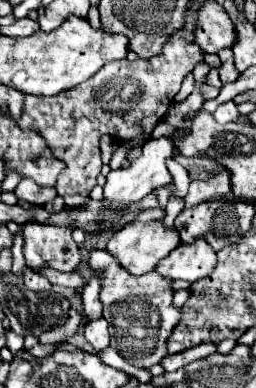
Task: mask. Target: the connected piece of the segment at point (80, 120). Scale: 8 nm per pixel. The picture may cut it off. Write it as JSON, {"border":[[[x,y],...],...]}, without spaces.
{"border":[[[187,22],[183,30],[173,34],[169,38],[169,44],[165,44],[165,50],[157,58],[137,58],[135,62],[129,60],[115,60],[105,64],[93,78],[81,82],[81,86],[63,90],[57,96],[31,96],[27,94],[23,100],[23,112],[19,118],[19,126],[23,130],[39,130],[41,136],[47,140],[49,148],[57,158],[67,162],[65,170],[59,174],[57,180],[57,192],[65,200],[67,208],[79,208],[89,200],[91,188],[97,184],[99,176],[99,136],[101,134],[111,134],[115,140],[123,142],[127,150],[145,144],[149,138],[153,138],[153,128],[157,122],[161,122],[167,116],[167,108],[173,104],[175,94],[181,88],[181,82],[187,74],[193,72],[193,68],[203,62],[203,50],[195,44],[193,36],[193,22]]]}

